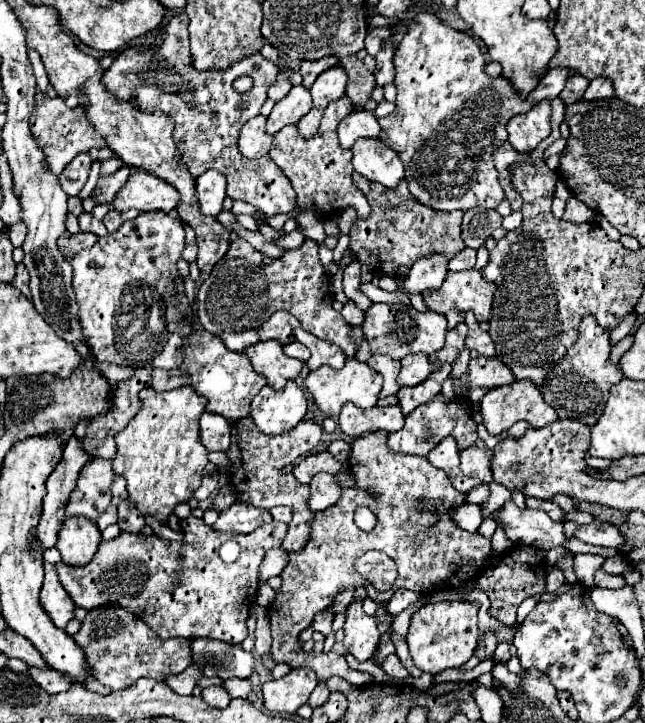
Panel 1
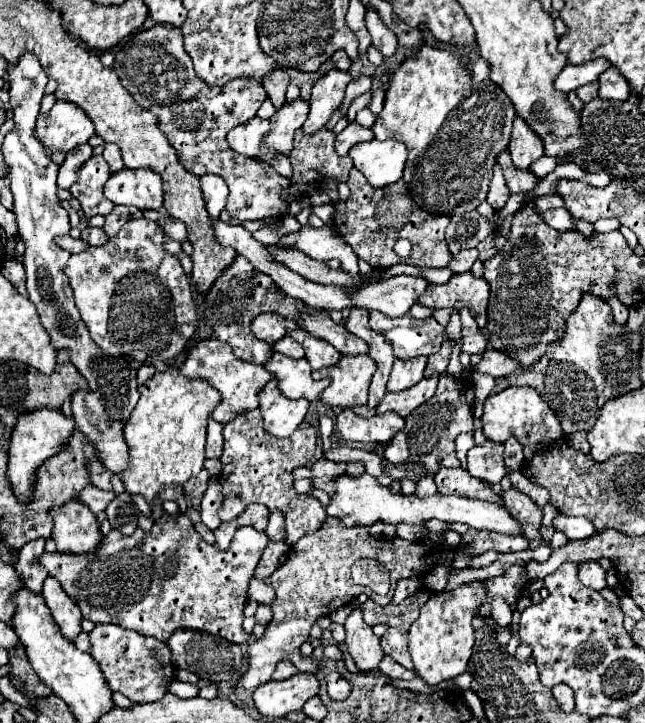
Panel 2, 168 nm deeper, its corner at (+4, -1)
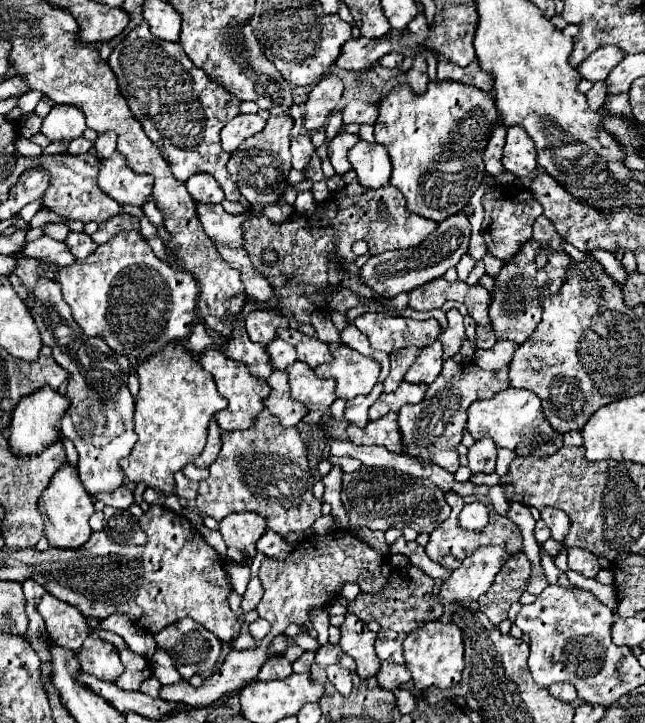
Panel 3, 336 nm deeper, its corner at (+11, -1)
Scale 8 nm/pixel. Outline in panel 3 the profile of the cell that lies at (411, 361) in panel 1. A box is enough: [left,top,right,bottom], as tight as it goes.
[383,347,419,393]

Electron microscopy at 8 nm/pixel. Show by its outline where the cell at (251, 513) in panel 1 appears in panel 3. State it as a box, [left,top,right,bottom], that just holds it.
[219,513,267,563]

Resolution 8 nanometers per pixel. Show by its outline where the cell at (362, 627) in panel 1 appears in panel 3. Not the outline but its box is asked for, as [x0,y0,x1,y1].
[339,615,381,679]

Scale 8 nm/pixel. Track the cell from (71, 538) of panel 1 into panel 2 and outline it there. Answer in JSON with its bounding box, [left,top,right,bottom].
[52,499,102,555]

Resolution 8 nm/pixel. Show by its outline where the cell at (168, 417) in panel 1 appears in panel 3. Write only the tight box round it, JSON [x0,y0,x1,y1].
[121,343,227,513]

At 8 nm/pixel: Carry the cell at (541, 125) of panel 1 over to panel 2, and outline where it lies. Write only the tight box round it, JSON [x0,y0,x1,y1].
[508,117,544,169]

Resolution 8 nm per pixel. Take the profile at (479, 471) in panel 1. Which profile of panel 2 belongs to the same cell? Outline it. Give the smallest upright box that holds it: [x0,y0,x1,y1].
[468,441,506,483]

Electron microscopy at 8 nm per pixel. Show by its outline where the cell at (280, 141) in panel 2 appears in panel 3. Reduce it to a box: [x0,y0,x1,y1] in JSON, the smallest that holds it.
[227,115,293,205]

